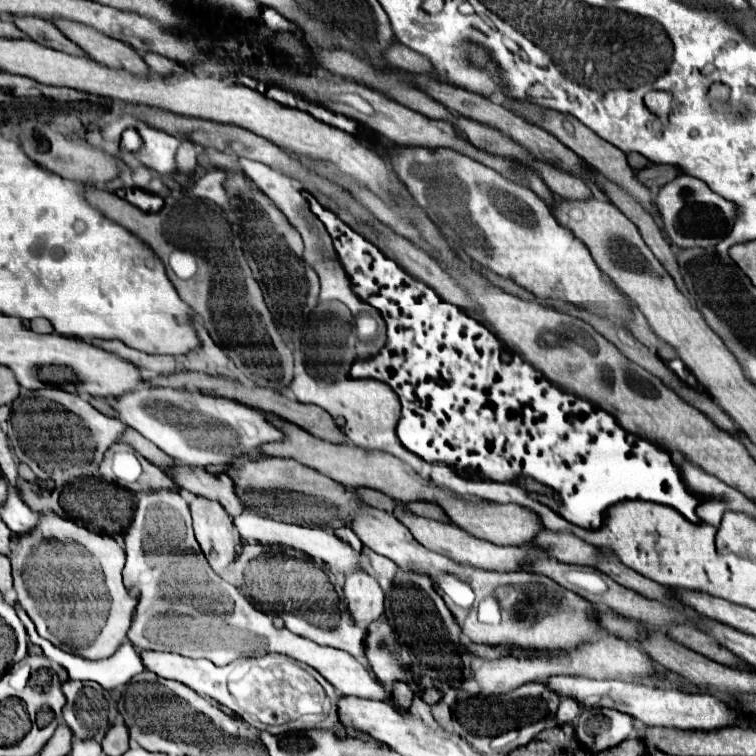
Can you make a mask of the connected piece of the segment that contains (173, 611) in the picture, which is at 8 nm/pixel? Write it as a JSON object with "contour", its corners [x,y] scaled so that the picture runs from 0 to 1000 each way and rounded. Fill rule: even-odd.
{"contour":[[[200,648],[179,653],[179,677],[165,704],[168,743],[163,767],[181,791],[181,810],[168,836],[173,852],[184,860],[231,862],[250,870],[274,870],[298,881],[321,868],[351,868],[369,862],[419,884],[451,921],[472,921],[522,931],[520,918],[475,873],[454,860],[422,854],[380,831],[366,833],[361,815],[337,804],[311,775],[292,767],[274,746],[253,698],[253,683],[245,659],[231,648]],[[239,738],[258,738],[253,749],[239,749]]]}

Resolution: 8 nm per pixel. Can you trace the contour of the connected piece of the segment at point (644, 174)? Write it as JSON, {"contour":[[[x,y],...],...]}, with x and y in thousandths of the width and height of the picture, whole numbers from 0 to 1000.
{"contour":[[[858,217],[856,222],[843,228],[843,235],[851,238],[853,246],[858,249],[872,249],[885,243],[888,238],[893,238],[896,233],[901,233],[903,228],[898,228],[893,220],[869,220],[869,217]]]}

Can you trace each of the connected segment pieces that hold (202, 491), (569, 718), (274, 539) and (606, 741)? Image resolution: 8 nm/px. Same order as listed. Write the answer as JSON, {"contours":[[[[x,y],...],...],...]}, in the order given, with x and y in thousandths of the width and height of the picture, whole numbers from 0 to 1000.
{"contours":[[[[229,614],[229,616],[218,619],[218,627],[234,640],[234,646],[292,664],[292,669],[298,669],[303,683],[316,680],[321,672],[308,651],[308,635],[298,624],[279,627],[263,616]]],[[[747,921],[739,931],[739,939],[737,939],[737,955],[739,958],[753,958],[763,950],[766,942],[769,942],[769,931],[763,931],[763,926]]],[[[324,677],[313,685],[308,685],[308,693],[311,698],[316,701],[319,712],[327,714],[327,717],[345,717],[345,720],[369,720],[369,722],[382,722],[382,725],[390,725],[390,728],[398,728],[401,733],[417,738],[417,741],[427,741],[430,746],[435,746],[438,751],[446,751],[456,759],[462,759],[467,751],[478,751],[478,735],[480,733],[472,733],[462,720],[451,717],[440,704],[433,704],[427,698],[406,698],[406,696],[390,696],[390,693],[374,693],[374,690],[364,690],[364,688],[356,688],[356,685],[348,685],[348,683],[340,683],[340,680],[332,680],[332,677]]],[[[782,937],[766,944],[761,958],[763,976],[776,992],[792,997],[840,971],[840,952],[811,937]]]]}

